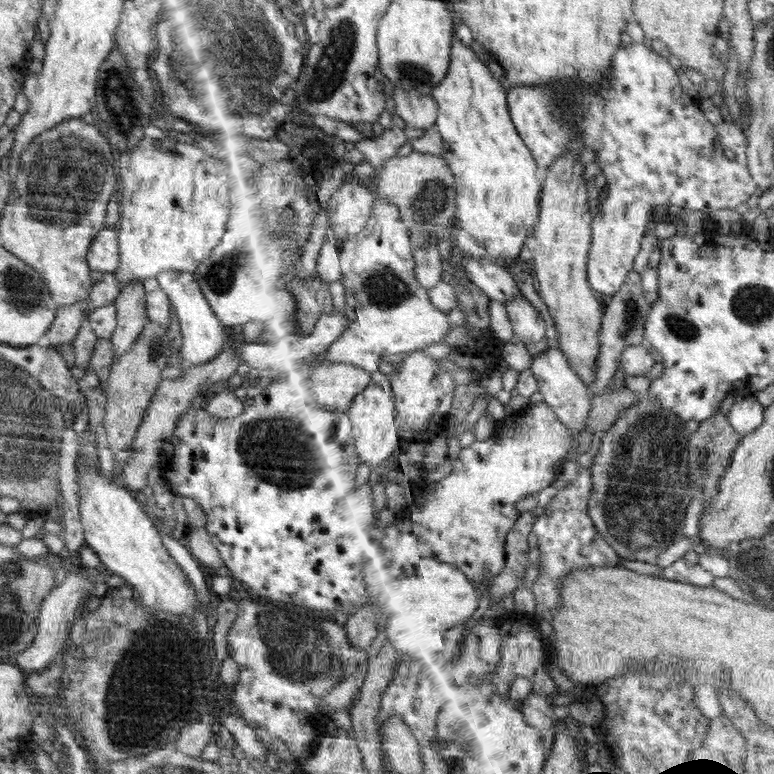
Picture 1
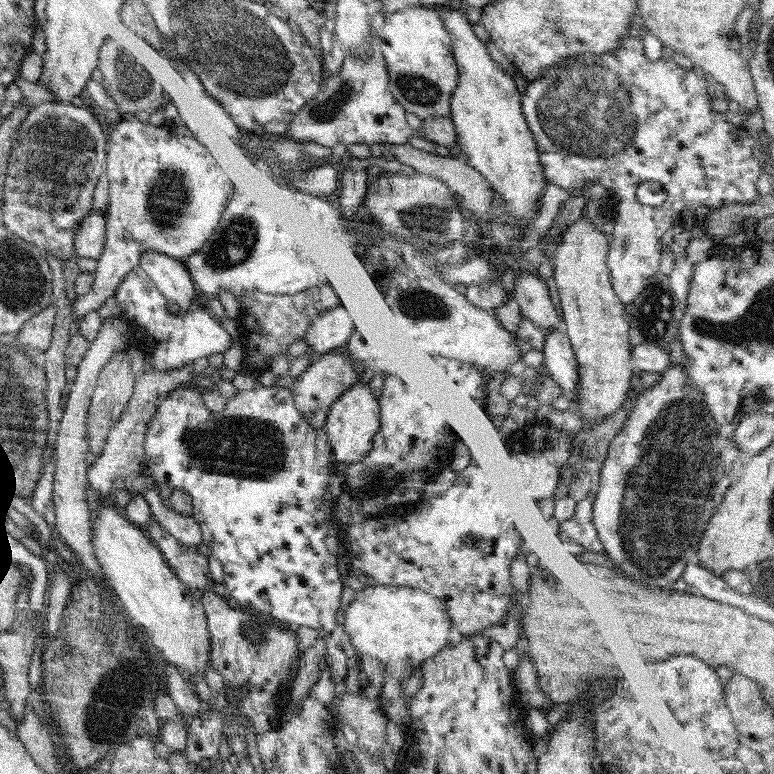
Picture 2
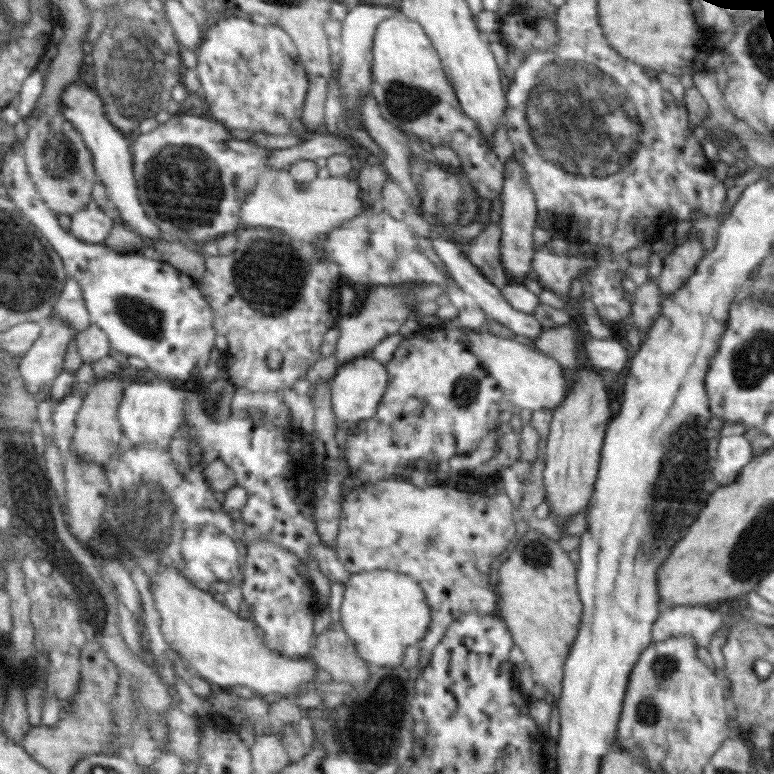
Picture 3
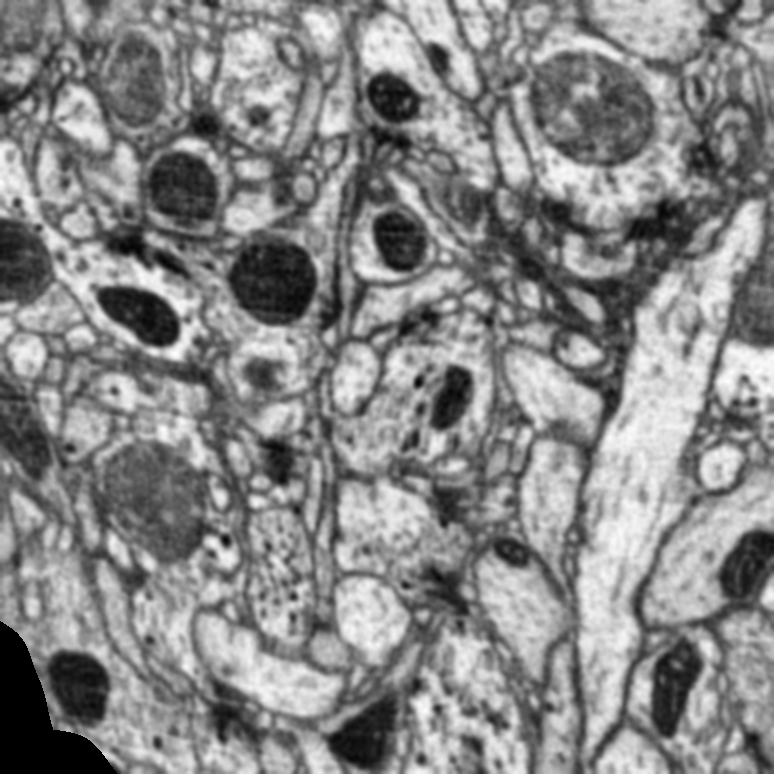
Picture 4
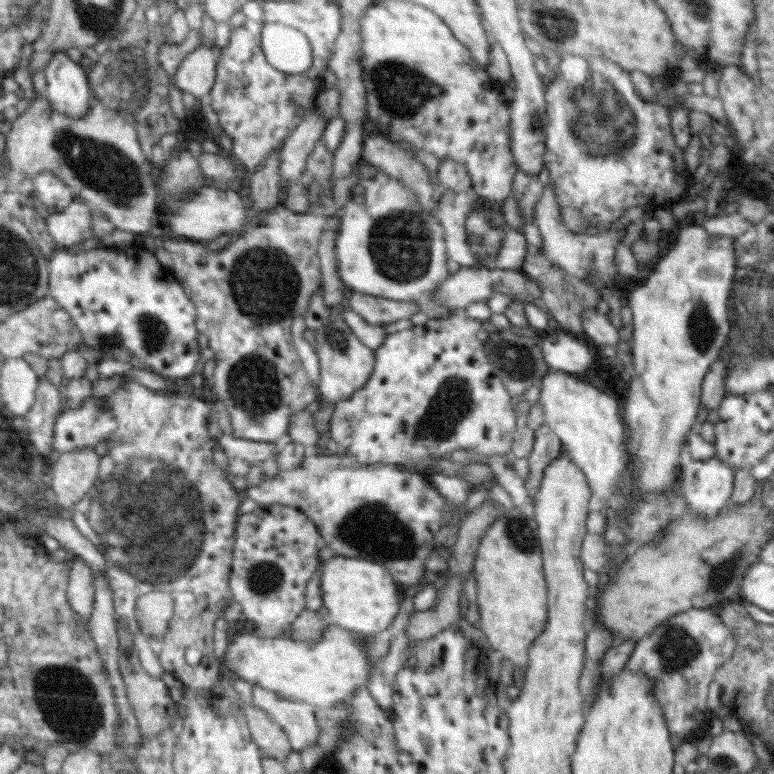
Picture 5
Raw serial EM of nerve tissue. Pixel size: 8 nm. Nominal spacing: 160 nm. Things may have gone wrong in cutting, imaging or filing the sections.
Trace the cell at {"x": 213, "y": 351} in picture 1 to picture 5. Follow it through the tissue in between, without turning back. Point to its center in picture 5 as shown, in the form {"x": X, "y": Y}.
{"x": 67, "y": 86}

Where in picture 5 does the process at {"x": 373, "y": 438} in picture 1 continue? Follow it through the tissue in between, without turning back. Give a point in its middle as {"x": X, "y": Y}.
{"x": 347, "y": 365}

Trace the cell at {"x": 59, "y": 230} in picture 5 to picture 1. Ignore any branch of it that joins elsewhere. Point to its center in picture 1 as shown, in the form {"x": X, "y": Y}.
{"x": 105, "y": 258}

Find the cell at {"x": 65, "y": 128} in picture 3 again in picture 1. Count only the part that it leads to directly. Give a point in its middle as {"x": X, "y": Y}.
{"x": 62, "y": 185}

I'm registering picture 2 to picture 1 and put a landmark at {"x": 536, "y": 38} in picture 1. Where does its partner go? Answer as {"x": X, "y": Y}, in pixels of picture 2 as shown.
{"x": 552, "y": 48}

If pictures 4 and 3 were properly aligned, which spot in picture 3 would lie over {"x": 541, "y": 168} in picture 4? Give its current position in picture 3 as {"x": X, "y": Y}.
{"x": 543, "y": 178}

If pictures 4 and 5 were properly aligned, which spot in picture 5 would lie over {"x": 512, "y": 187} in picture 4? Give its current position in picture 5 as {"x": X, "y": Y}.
{"x": 519, "y": 193}

